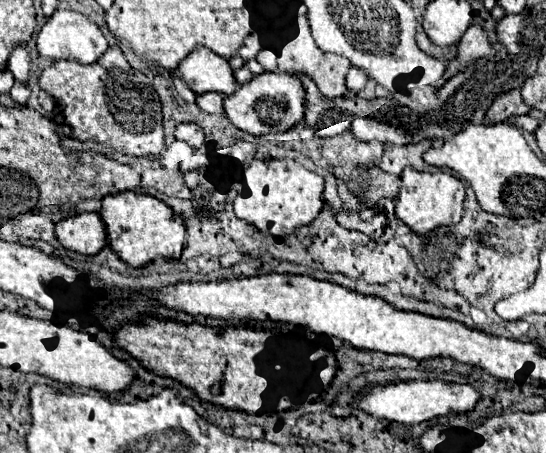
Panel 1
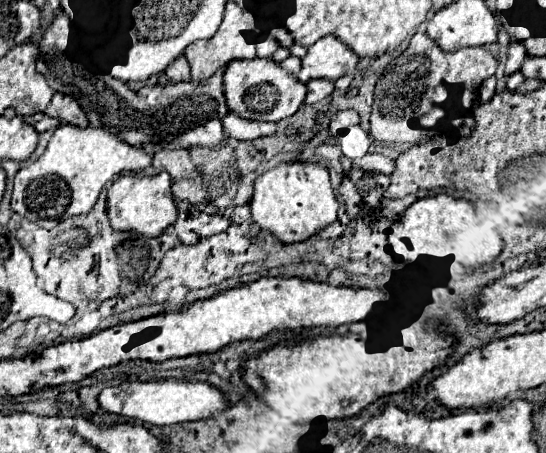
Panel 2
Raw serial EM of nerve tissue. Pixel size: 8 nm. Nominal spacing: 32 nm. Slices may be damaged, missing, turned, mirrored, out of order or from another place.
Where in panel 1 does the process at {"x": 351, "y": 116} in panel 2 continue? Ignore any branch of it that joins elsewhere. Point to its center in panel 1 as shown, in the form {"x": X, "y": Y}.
{"x": 191, "y": 132}

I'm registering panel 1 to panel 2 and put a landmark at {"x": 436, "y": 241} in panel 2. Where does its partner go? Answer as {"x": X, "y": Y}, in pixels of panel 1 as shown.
{"x": 137, "y": 236}

